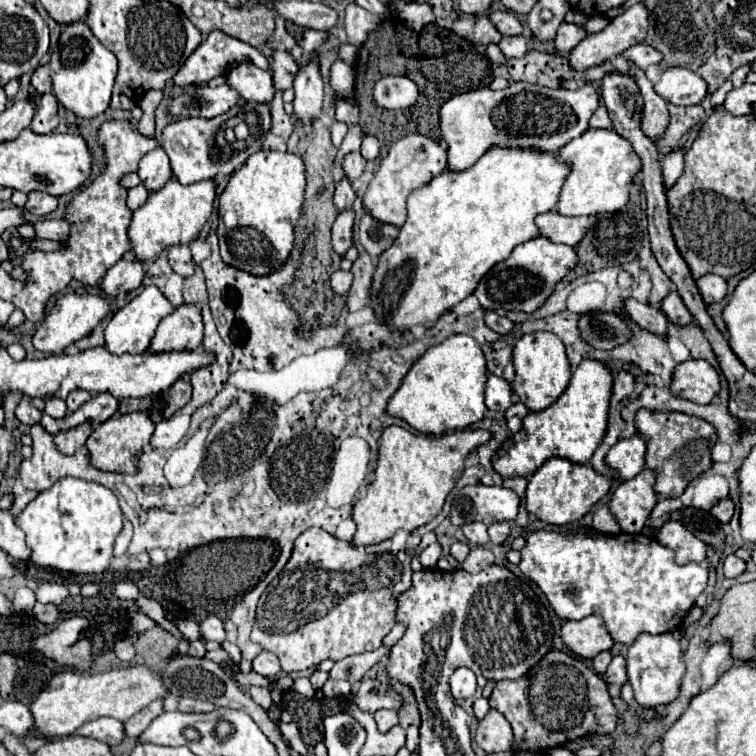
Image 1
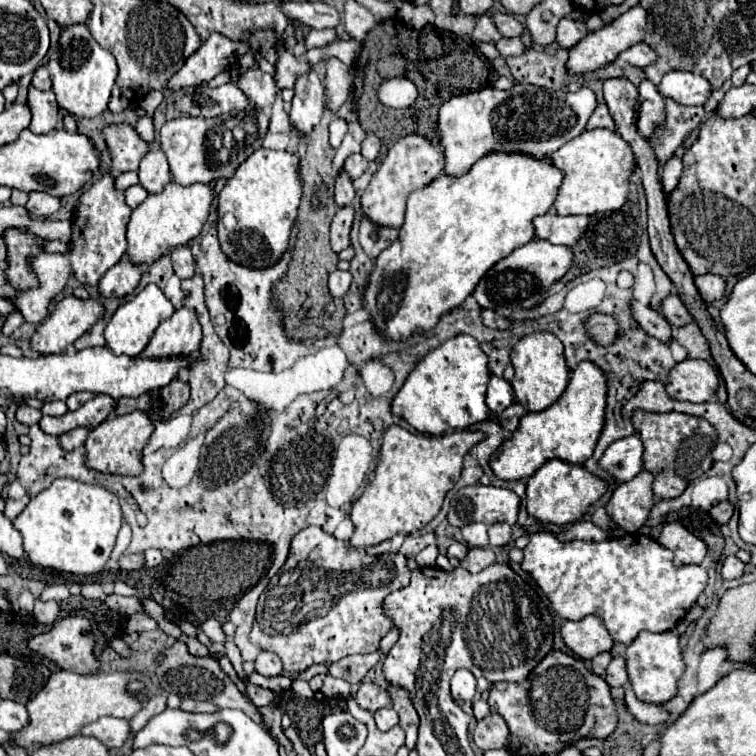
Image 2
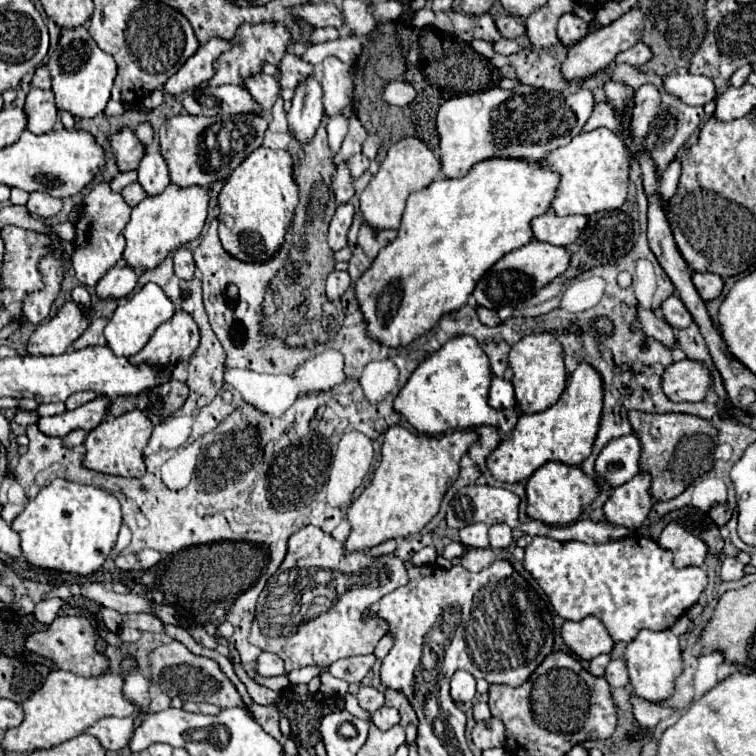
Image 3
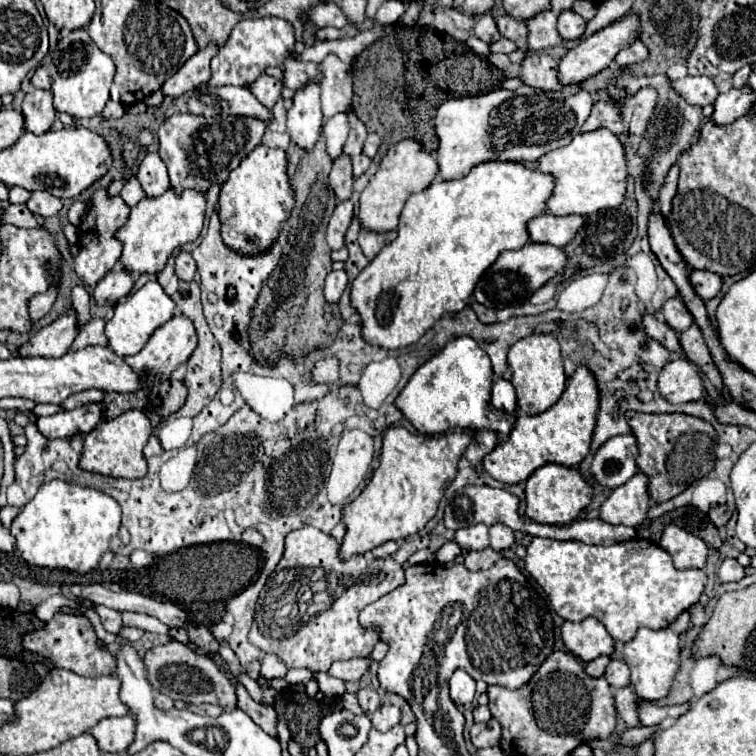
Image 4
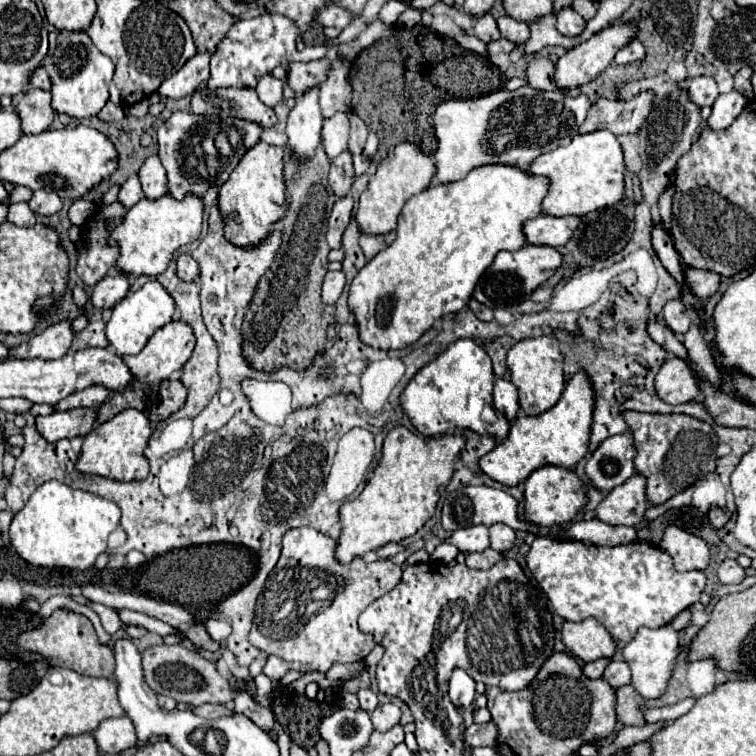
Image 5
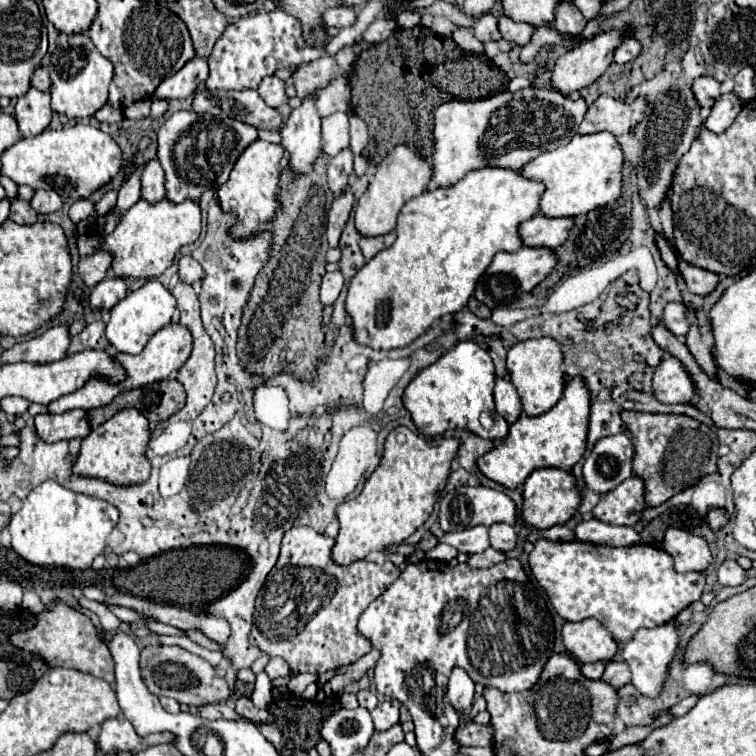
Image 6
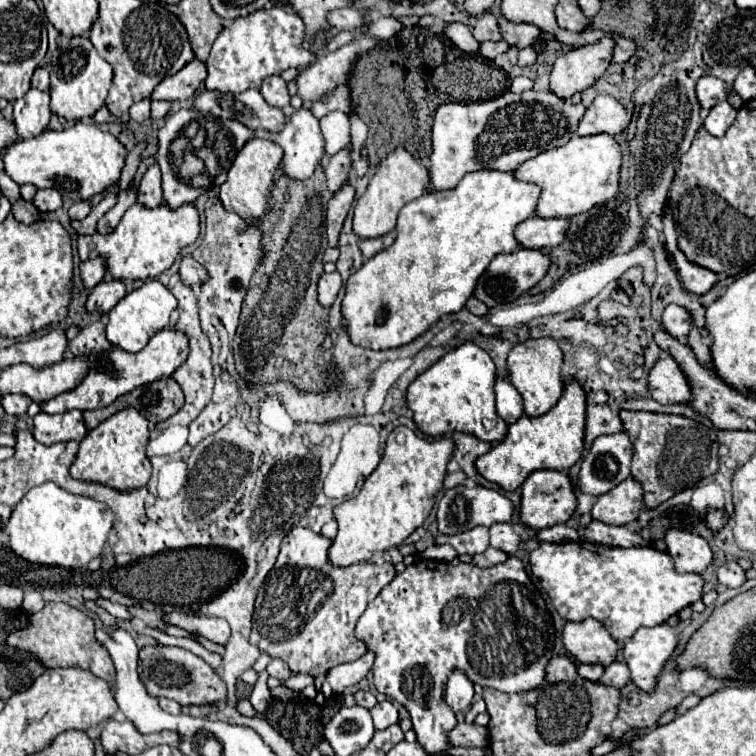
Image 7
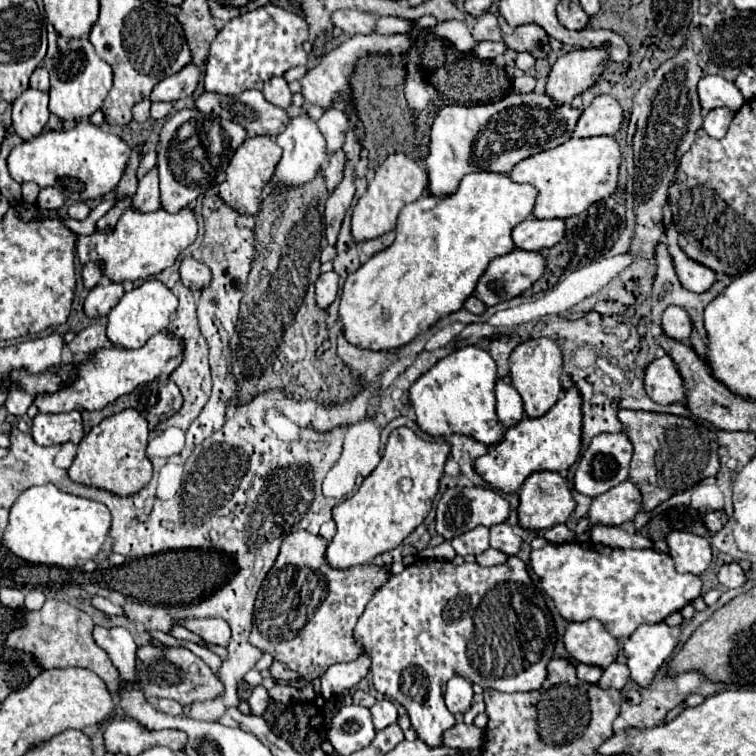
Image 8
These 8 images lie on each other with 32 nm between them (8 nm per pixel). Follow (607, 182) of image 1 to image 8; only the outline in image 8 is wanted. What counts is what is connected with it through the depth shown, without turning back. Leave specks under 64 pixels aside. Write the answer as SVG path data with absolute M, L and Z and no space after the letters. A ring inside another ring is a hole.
M610 136L596 138L570 138L568 142L538 152L536 156L528 156L528 160L520 160L512 172L508 172L510 180L518 184L530 182L536 190L534 216L538 220L544 218L568 218L584 212L594 202L614 194L618 182L618 166L620 166L620 148Z

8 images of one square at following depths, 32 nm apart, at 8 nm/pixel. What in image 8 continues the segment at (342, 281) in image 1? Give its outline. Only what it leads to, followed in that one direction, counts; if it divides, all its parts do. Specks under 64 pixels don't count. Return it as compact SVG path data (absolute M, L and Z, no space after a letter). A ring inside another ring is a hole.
M326 272L326 274L320 274L316 284L314 284L314 292L316 292L316 306L326 310L334 298L336 298L336 292L338 292L338 274L336 272Z

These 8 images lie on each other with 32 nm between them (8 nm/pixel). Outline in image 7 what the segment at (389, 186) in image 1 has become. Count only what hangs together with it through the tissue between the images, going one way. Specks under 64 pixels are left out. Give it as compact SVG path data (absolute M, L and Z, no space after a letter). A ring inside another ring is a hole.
M398 148L394 152L390 152L380 166L376 168L374 178L368 184L368 190L364 192L364 196L358 198L356 208L354 208L354 220L352 220L352 230L358 238L378 238L388 234L390 230L394 230L396 226L396 216L400 212L400 208L416 198L420 198L426 188L430 184L430 174L428 170L420 164L420 160L416 160L414 156L410 156L404 148Z

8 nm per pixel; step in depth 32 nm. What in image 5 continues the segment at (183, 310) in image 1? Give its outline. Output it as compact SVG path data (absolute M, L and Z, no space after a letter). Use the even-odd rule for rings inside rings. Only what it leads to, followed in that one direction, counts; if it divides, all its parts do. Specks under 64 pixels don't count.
M172 320L170 324L166 324L154 332L154 336L148 340L148 344L144 346L144 350L140 354L122 356L122 360L138 384L150 384L156 380L166 380L174 370L180 370L186 364L186 360L190 358L194 344L196 344L196 338L194 338L192 328L182 320Z

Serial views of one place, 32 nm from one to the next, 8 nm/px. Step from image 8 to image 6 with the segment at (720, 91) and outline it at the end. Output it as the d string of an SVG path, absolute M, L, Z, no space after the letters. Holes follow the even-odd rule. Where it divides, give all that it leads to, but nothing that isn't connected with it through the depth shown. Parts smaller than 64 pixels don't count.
M700 76L694 80L692 84L692 90L694 90L694 96L698 100L698 104L702 108L712 108L714 102L722 96L720 92L720 82L712 76Z

